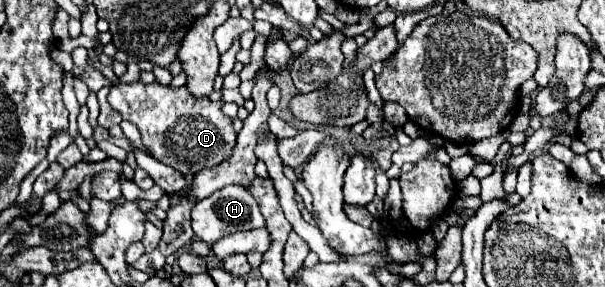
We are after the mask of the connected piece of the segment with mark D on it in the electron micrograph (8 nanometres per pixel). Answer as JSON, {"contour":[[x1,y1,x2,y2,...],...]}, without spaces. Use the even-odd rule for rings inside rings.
{"contour":[[141,81,119,83,119,85,111,85,111,89,109,89,109,103,111,103,111,107,115,111,121,113,123,119,127,119,127,121,131,121,133,125,139,127,143,143,145,143,145,147,149,147,149,151,153,153,155,159,159,159,165,165,175,167,183,175,199,173,205,167,213,167,213,165,225,161,231,155,233,147,235,147,237,133,233,131,233,121,227,115,223,115,221,101,211,103,207,97,197,99,185,87,171,89,169,85,159,85,159,83,145,85]]}

